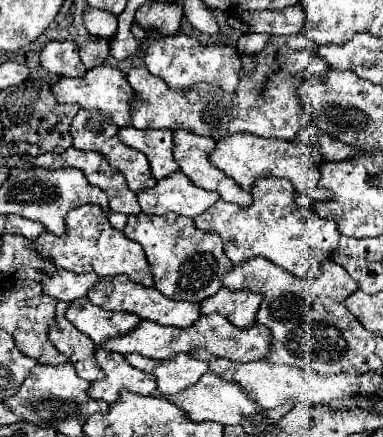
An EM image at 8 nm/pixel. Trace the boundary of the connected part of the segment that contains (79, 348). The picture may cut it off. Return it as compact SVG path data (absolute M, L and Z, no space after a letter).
M59 302L57 304L57 318L55 318L55 326L51 326L49 336L53 346L57 346L57 350L61 354L67 354L69 360L73 362L77 376L89 382L95 382L99 378L103 378L103 370L99 368L97 360L95 360L95 344L91 342L91 338L87 338L85 334L81 334L65 316L69 304L67 302Z

